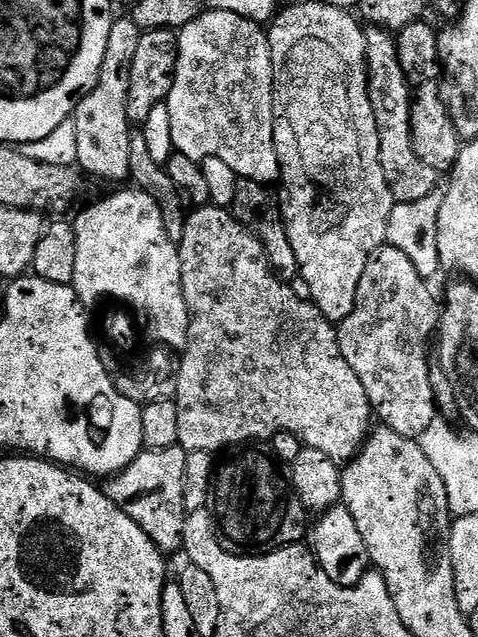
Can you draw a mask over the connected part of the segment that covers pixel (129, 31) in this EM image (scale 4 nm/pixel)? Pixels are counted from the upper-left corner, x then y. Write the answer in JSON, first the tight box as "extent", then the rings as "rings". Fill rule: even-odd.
{"extent":[74,16,142,181],"rings":[[[117,16],[110,27],[110,40],[106,43],[106,56],[98,83],[78,104],[74,120],[78,127],[78,159],[76,165],[85,174],[101,177],[104,181],[124,181],[130,177],[130,139],[134,132],[128,120],[128,92],[130,71],[134,67],[134,54],[142,30],[131,16]]]}

